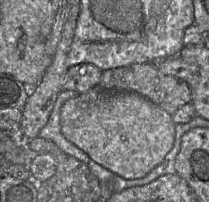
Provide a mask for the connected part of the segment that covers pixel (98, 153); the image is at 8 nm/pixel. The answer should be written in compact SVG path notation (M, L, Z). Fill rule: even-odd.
M98 86L68 99L61 108L61 132L95 162L125 179L146 176L164 160L175 142L172 115L134 92L110 92Z

